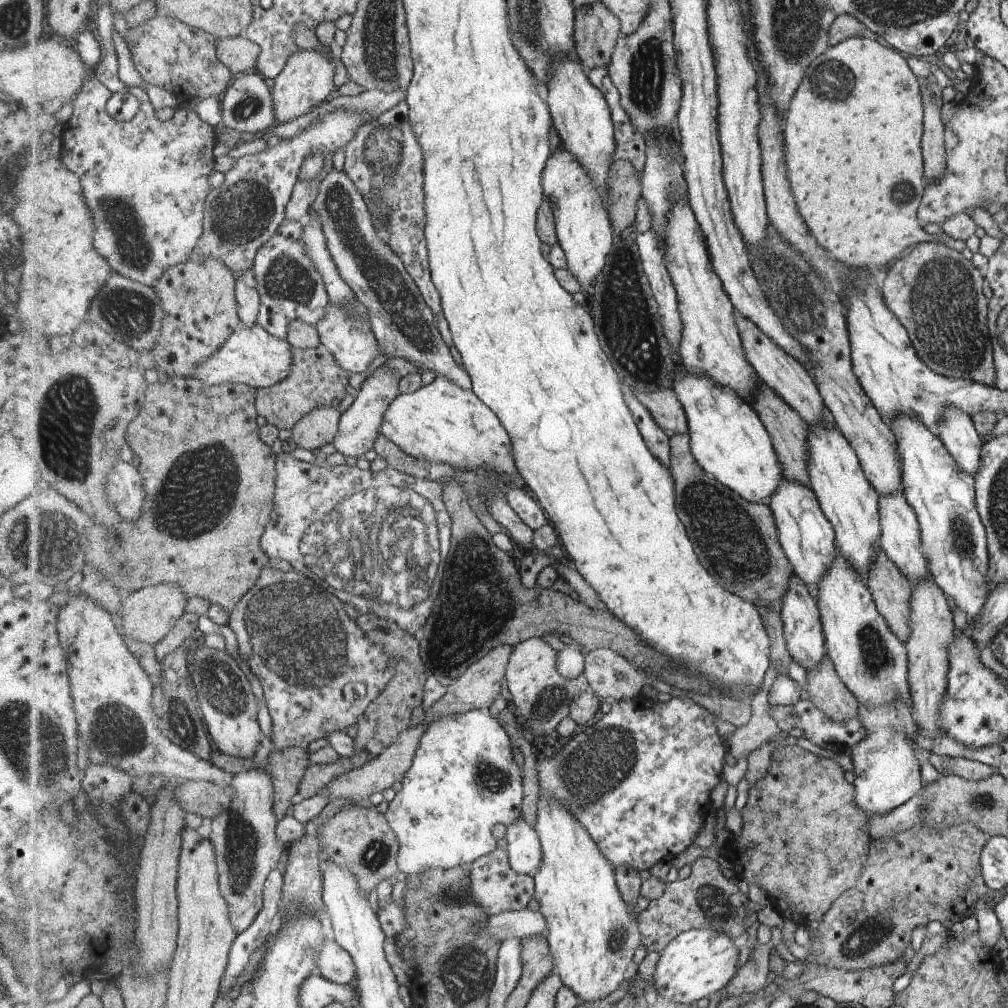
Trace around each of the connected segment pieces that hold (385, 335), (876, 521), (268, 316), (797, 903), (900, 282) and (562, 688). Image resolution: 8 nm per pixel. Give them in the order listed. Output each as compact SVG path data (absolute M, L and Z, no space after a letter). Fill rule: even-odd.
M334 169L322 180L320 193L312 204L312 212L307 215L316 215L322 224L329 252L339 269L338 273L353 289L356 298L366 306L372 329L387 358L409 356L409 360L413 360L413 364L419 366L421 372L423 372L422 370L431 370L437 377L446 376L461 388L473 390L472 377L467 369L455 362L453 352L451 355L448 354L449 345L441 334L441 328L438 327L438 316L420 295L420 288L416 280L409 274L400 255L391 247L389 237L383 237L375 231L371 212L369 212L363 195L357 190L353 179L345 171L339 172Z
M833 426L811 428L809 436L809 473L812 490L817 494L825 517L836 530L838 552L853 566L853 570L868 581L877 555L880 554L880 500L868 477L865 476L860 458L840 430Z
M285 219L276 234L269 239L265 246L260 248L253 268L262 300L258 323L265 330L283 340L288 337L288 328L294 320L301 319L303 322L316 326L327 316L330 305L324 278L313 259L308 255L306 242L303 242L303 232L305 232L305 228L303 228L302 222Z
M785 746L774 751L773 760L771 760L771 768L769 774L752 786L749 790L749 800L747 806L741 812L741 819L743 820L743 830L740 832L740 838L737 840L735 848L730 852L730 856L734 858L739 866L742 867L742 876L740 881L742 883L751 882L756 886L761 886L767 891L767 896L777 907L784 920L790 920L796 923L797 926L805 925L809 922L817 921L820 923L823 917L830 911L837 900L841 900L841 896L851 891L851 888L859 882L861 871L864 871L869 860L870 850L870 833L869 820L870 815L866 815L861 808L857 808L856 804L856 787L854 784L849 784L845 780L845 772L841 770L841 766L833 759L821 758L816 756L813 752L809 752L803 746Z
M921 242L892 262L886 273L881 288L884 304L908 330L909 341L924 365L945 377L973 378L992 386L995 364L991 364L991 334L987 334L987 308L977 268L940 243Z
M533 637L514 647L506 672L507 686L512 694L512 708L517 710L524 728L531 736L547 736L570 716L569 706L573 698L585 690L587 678L577 680L563 678L557 670L557 654L541 637ZM583 680L583 684L581 684Z

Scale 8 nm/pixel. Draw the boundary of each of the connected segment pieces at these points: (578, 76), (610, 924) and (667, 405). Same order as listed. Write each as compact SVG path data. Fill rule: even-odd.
M560 60L557 63L553 61L552 79L545 87L555 130L559 132L564 148L585 166L589 176L600 188L605 208L609 208L609 172L614 163L617 140L616 125L608 101L601 90L589 80L585 67L575 60Z
M561 802L538 803L536 831L543 848L541 868L535 872L536 900L540 912L549 924L549 948L553 954L555 972L580 997L580 1002L595 1004L609 998L613 992L623 988L625 972L633 962L637 948L642 945L643 936L639 928L638 915L633 916L629 904L625 902L618 888L616 869L608 857L601 852L600 845L594 840L579 820Z
M671 388L657 392L637 392L637 400L645 404L653 419L669 437L688 433L688 419L683 404L677 398L677 392Z

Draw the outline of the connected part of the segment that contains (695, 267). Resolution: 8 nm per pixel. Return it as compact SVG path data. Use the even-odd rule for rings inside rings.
M679 200L677 206L673 208L664 238L667 269L677 290L684 325L684 336L679 352L683 364L691 372L707 374L717 381L717 384L733 388L748 400L749 395L757 388L760 377L747 361L744 340L737 327L736 309L713 267L706 237L688 200L685 200L685 204Z

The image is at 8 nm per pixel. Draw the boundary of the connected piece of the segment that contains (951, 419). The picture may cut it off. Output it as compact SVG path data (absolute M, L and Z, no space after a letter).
M949 408L944 411L938 437L961 472L975 478L980 471L984 440L976 432L971 418L957 408Z

